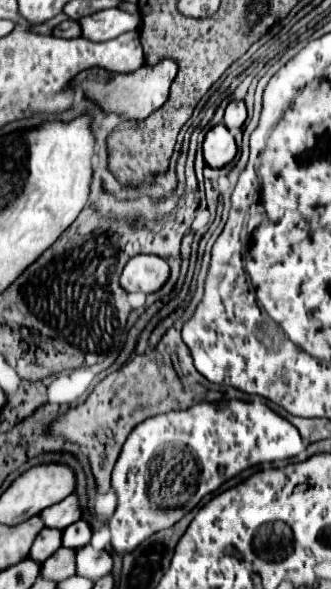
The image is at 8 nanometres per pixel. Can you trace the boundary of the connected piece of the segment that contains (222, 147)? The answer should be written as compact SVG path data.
M221 122L217 126L213 126L203 142L203 156L207 166L211 168L221 168L225 164L229 164L237 154L237 144L235 138L231 136L231 132L227 130L227 126Z

